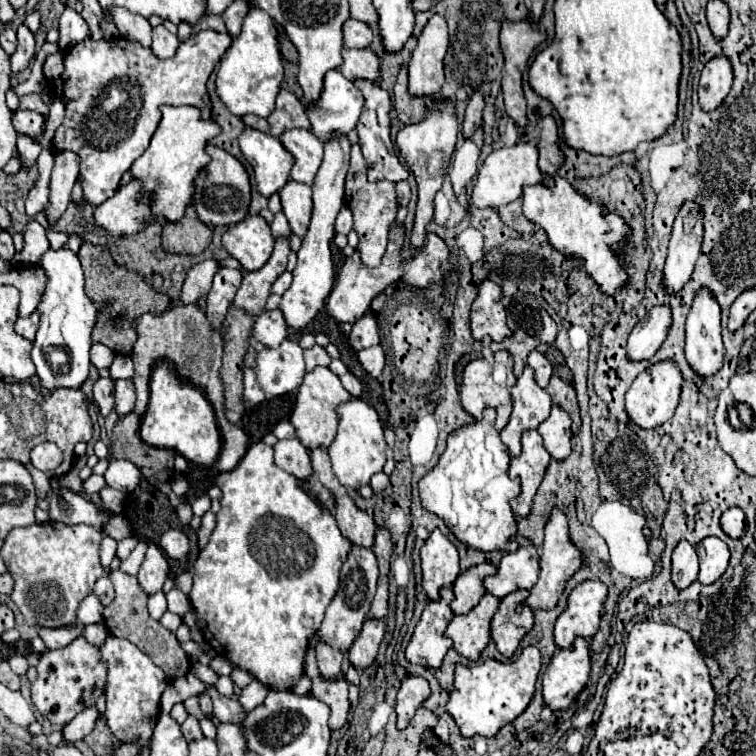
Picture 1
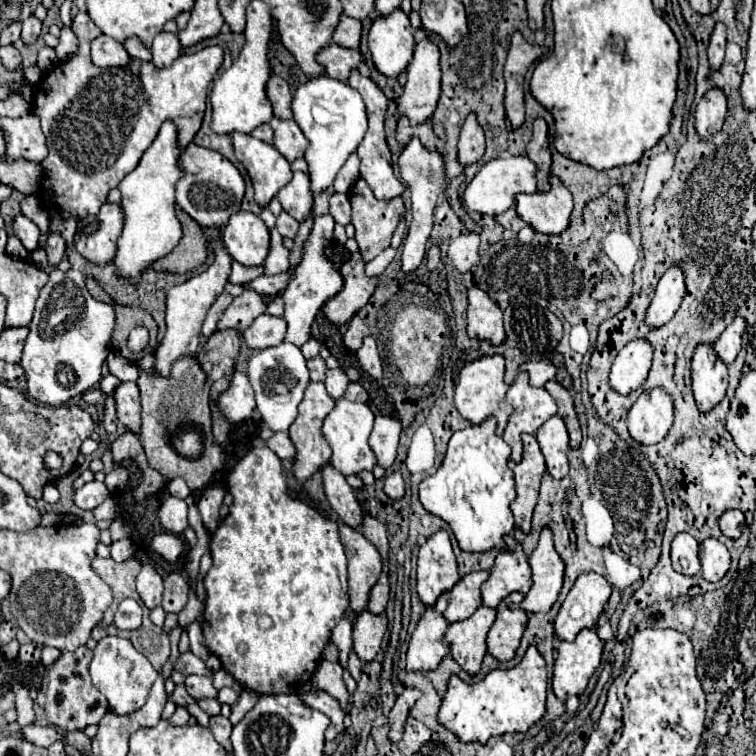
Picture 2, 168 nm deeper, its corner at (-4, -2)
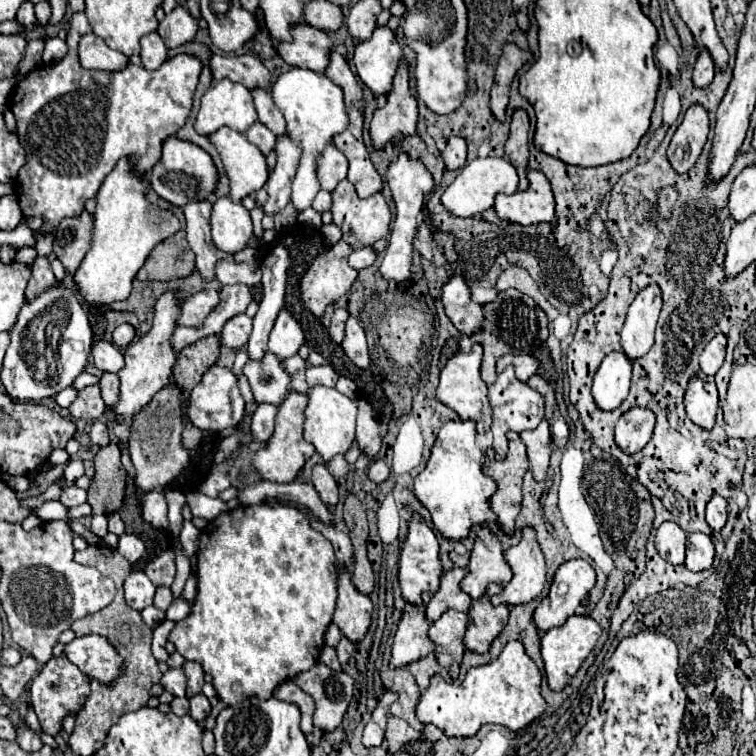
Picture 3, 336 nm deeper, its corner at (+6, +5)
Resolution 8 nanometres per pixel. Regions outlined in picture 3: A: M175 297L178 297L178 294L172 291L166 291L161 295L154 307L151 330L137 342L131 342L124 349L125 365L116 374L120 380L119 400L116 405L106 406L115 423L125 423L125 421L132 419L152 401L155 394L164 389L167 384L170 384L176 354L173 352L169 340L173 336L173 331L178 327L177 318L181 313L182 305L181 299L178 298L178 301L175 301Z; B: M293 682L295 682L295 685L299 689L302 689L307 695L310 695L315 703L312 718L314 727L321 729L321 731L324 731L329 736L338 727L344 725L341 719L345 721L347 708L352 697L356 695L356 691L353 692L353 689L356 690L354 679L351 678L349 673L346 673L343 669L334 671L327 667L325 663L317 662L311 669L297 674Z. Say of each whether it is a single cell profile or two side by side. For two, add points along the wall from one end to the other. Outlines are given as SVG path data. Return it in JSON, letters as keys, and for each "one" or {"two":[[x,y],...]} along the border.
{"A":"one","B":"one"}

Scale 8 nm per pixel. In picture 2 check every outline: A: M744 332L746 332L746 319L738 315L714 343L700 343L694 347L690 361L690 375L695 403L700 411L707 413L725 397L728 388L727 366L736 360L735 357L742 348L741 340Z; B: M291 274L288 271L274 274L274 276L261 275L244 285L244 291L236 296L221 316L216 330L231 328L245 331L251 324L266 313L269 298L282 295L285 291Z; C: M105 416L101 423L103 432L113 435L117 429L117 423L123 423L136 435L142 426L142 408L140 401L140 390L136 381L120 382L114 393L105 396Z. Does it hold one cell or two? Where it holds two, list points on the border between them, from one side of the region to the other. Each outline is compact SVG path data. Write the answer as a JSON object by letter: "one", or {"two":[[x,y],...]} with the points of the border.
{"A":{"two":[[714,343],[713,346],[716,354],[724,363],[728,364]]},"B":{"two":[[244,289],[252,288],[267,298]]},"C":{"two":[[114,393],[113,399],[118,421]]}}

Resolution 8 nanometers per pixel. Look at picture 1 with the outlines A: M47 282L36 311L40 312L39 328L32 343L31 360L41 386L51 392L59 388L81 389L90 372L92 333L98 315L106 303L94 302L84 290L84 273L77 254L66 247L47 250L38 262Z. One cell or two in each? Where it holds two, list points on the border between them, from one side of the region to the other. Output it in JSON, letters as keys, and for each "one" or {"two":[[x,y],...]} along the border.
{"A":"one"}

